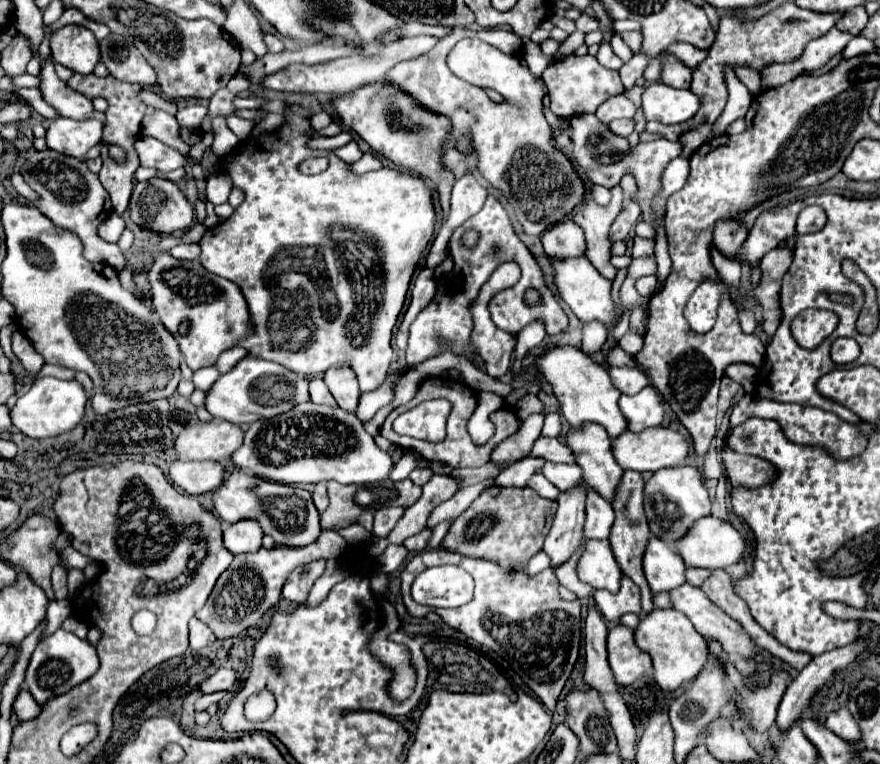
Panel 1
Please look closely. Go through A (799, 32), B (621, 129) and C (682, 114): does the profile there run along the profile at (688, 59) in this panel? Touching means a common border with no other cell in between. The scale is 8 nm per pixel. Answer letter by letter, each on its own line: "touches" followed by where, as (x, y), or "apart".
A: touches (701, 60)
B: apart
C: apart

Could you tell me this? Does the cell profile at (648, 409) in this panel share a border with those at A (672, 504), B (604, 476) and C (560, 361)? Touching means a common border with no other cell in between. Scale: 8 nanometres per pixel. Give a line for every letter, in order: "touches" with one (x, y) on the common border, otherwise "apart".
A: apart
B: apart
C: touches (621, 412)

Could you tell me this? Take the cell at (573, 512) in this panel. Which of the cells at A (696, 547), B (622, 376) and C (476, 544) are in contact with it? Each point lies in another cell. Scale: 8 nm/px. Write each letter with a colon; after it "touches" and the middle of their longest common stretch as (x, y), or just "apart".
A: apart
B: apart
C: touches (550, 525)

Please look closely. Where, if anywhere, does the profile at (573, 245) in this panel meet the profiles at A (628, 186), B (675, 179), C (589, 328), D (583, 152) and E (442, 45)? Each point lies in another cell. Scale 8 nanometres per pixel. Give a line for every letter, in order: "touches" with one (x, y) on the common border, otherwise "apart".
A: apart
B: apart
C: apart
D: apart
E: touches (554, 224)

